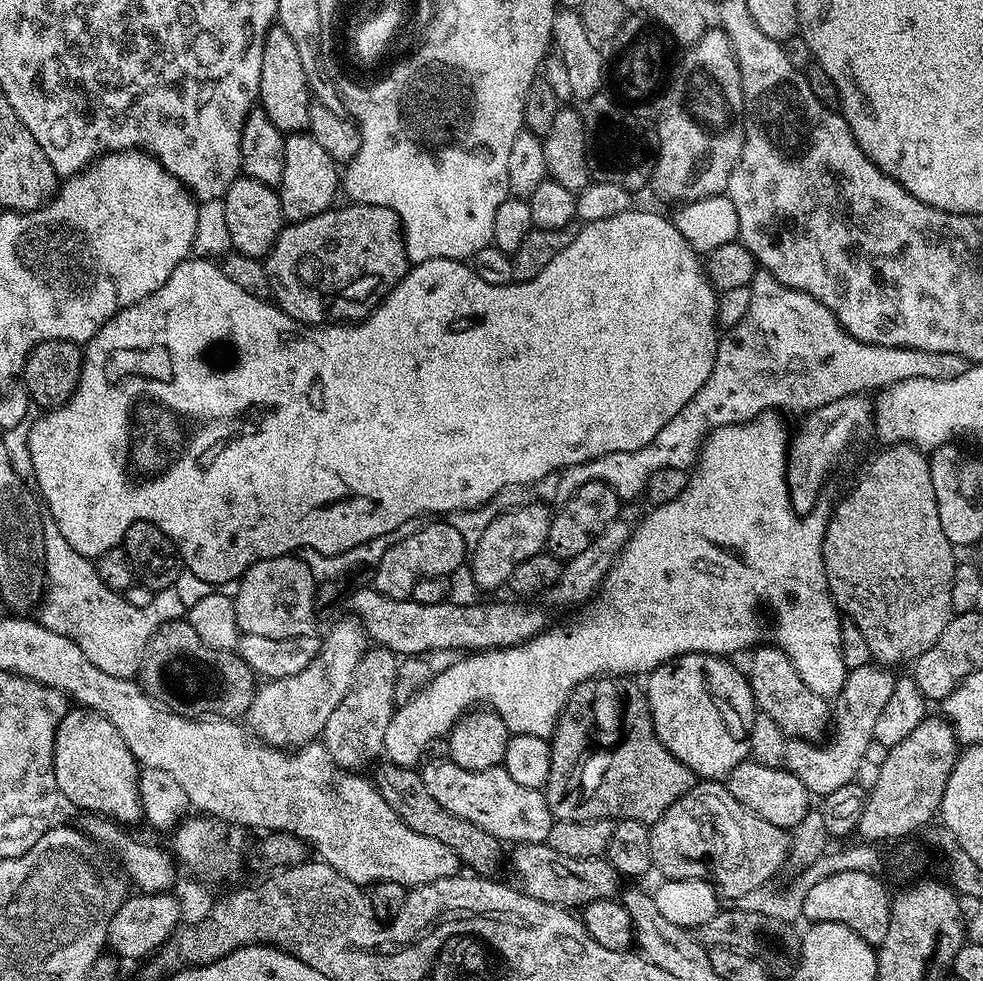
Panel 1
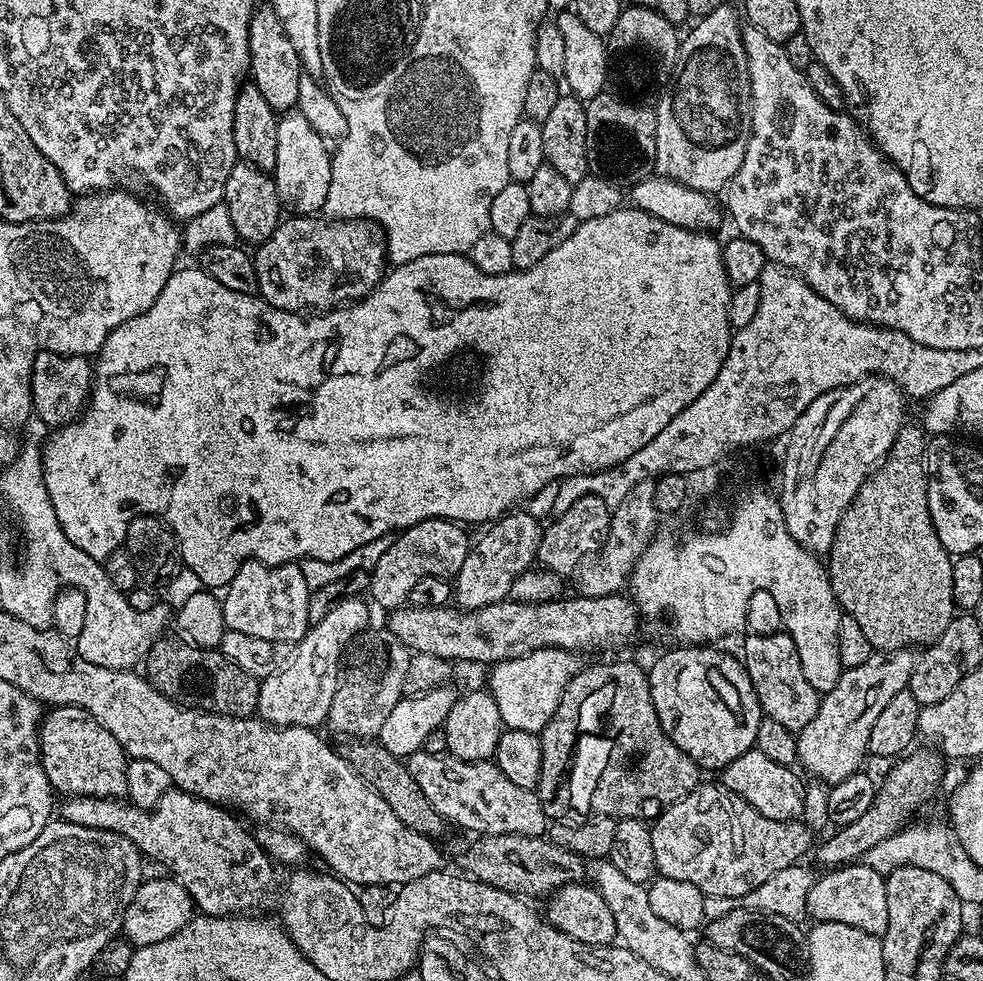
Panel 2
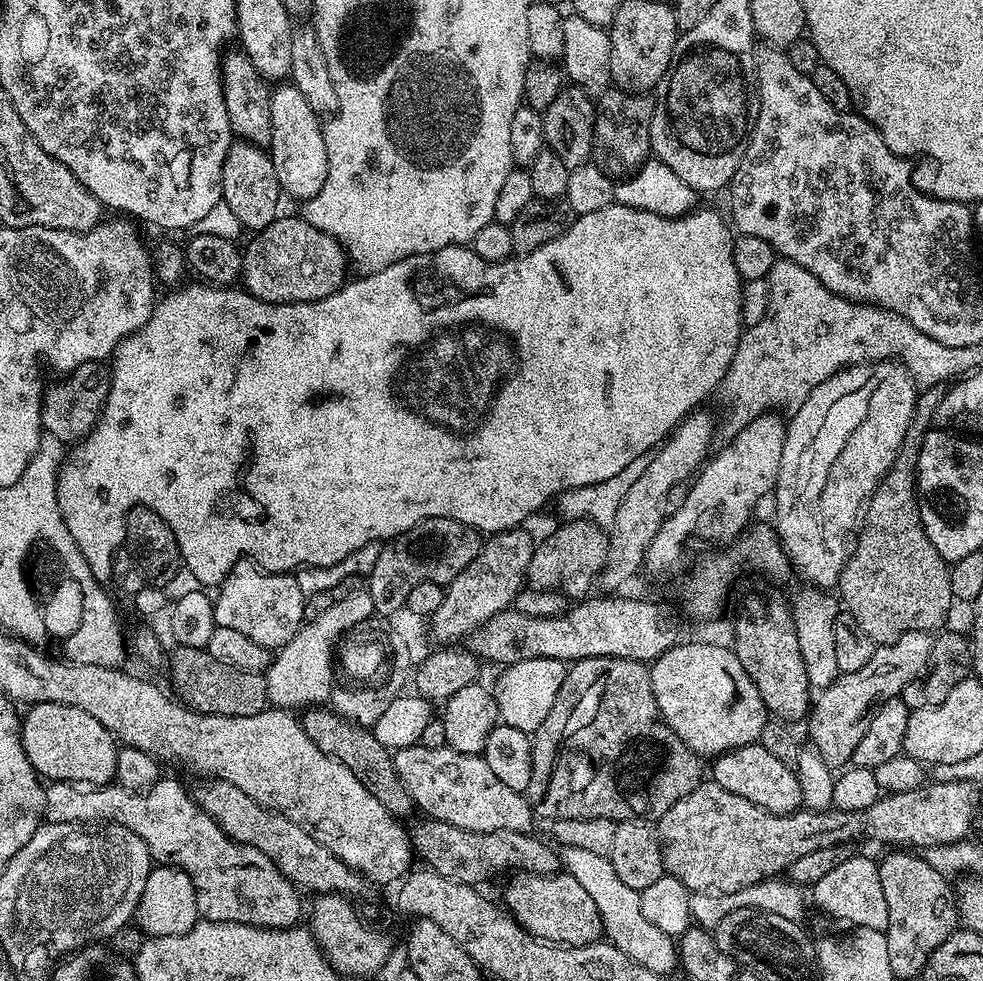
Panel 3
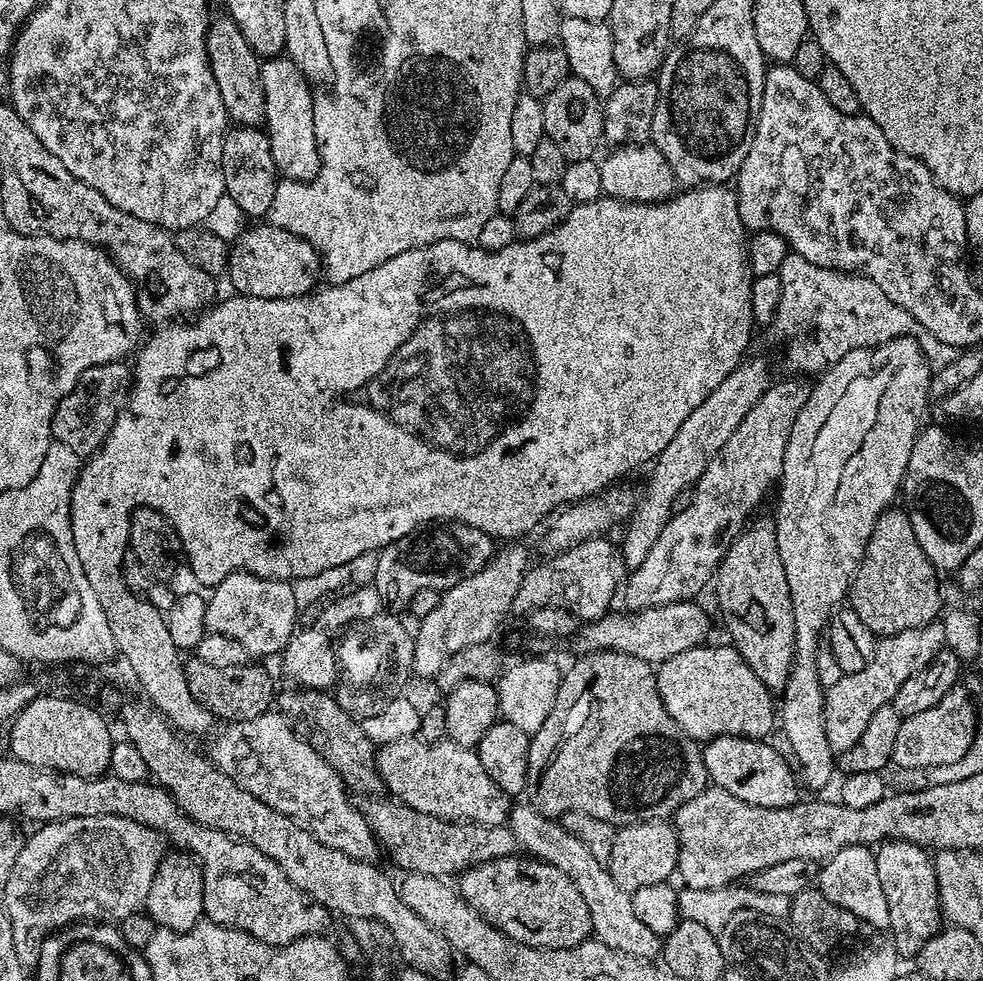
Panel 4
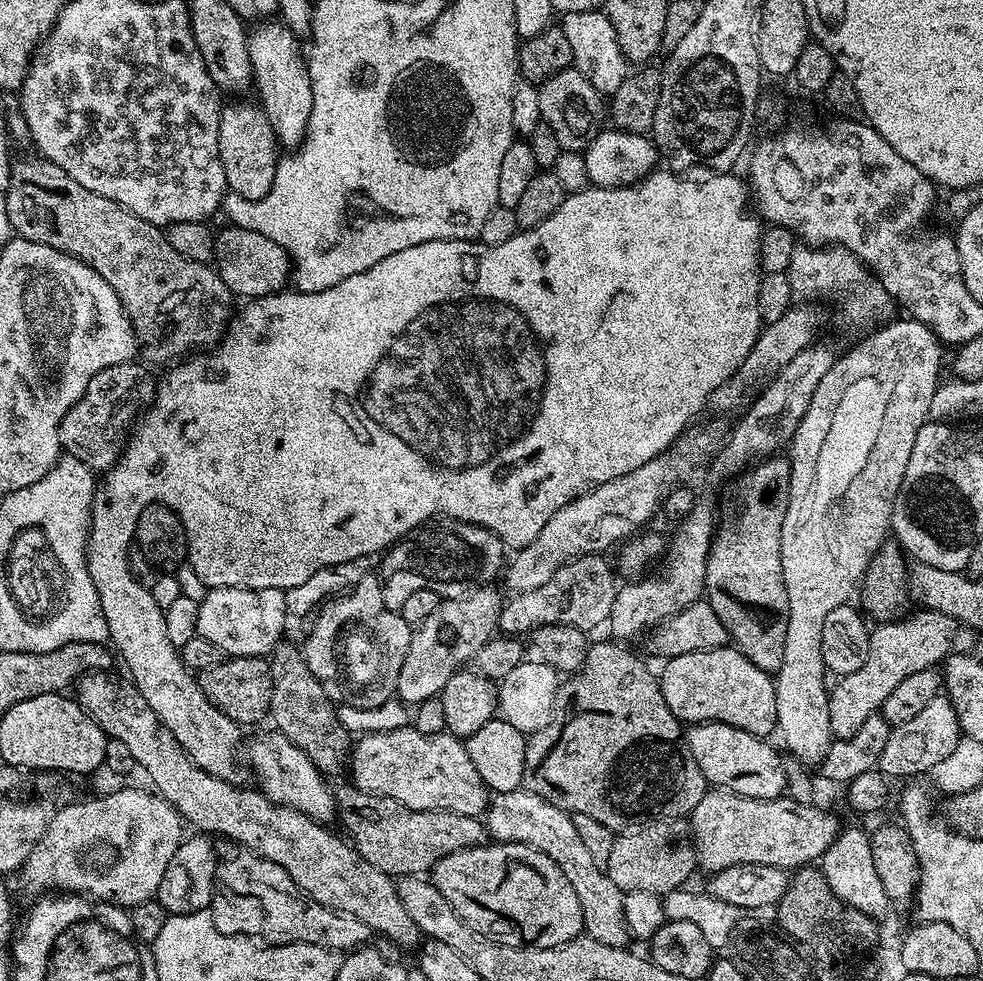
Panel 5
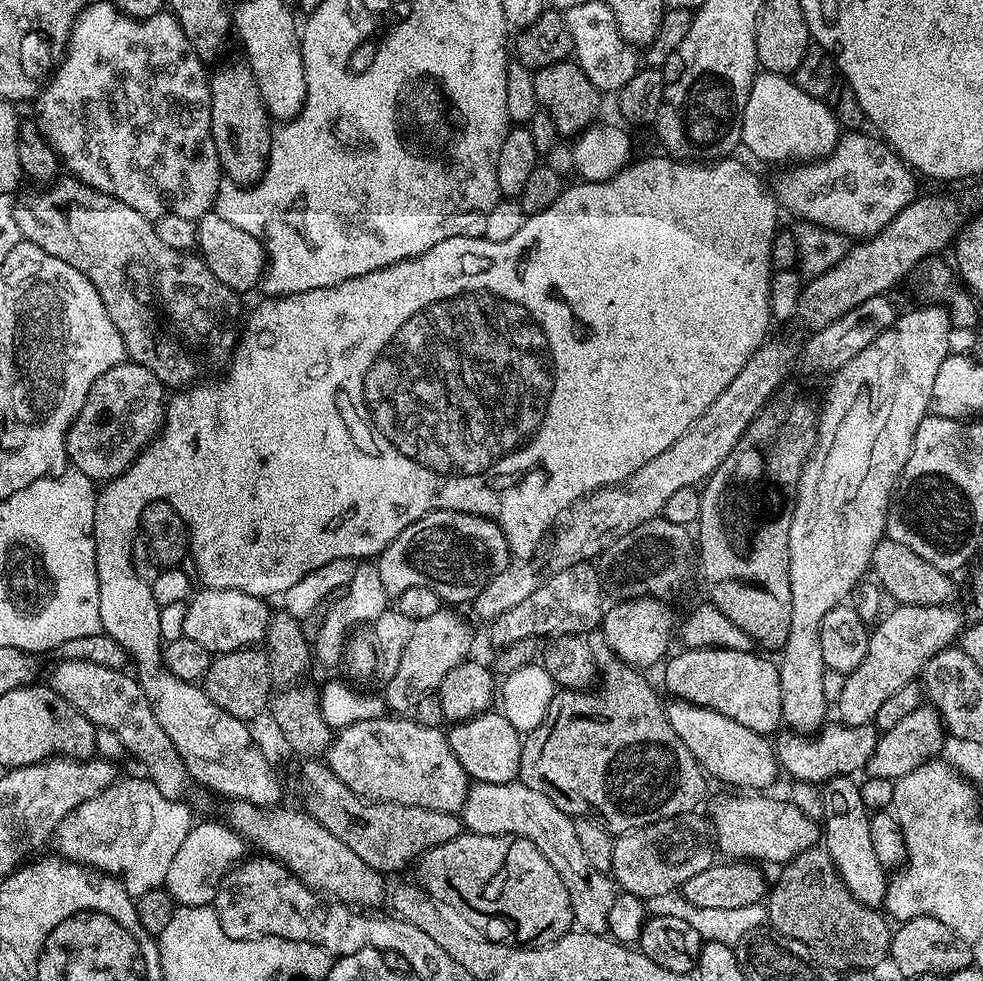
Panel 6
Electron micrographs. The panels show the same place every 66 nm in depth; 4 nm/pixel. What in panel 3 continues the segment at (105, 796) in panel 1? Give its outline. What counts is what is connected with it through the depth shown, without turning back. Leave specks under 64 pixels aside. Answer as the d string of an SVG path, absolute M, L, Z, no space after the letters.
M46 702L45 704L33 704L22 716L20 737L26 750L26 756L34 766L36 775L45 781L70 780L77 786L99 786L111 784L116 778L116 754L118 751L117 737L108 731L98 718L90 718L86 710L78 710L78 706L66 706Z

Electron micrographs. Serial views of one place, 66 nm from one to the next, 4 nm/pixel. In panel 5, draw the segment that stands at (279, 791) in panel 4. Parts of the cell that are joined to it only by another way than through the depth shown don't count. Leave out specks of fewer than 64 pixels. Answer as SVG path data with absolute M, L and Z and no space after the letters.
M277 730L269 736L256 740L248 748L248 760L256 771L255 783L275 804L298 810L317 822L327 821L328 815L336 812L336 798L333 789L328 788L325 773L316 768L314 762L293 742Z

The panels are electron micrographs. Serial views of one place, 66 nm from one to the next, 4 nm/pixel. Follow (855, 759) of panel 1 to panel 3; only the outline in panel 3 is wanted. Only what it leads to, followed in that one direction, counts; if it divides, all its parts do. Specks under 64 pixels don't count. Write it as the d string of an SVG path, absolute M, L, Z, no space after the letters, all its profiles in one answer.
M926 632L902 634L902 638L898 638L893 644L877 647L866 666L859 667L853 673L839 673L835 677L835 683L819 689L820 697L817 700L815 697L806 717L806 725L808 724L808 736L812 739L809 740L811 747L815 748L816 753L826 761L829 768L840 770L851 761L858 742L862 742L862 738L870 726L870 718L873 712L879 708L882 702L886 702L895 696L900 696L904 687L923 670L926 666L926 658L930 658L932 641L933 637Z

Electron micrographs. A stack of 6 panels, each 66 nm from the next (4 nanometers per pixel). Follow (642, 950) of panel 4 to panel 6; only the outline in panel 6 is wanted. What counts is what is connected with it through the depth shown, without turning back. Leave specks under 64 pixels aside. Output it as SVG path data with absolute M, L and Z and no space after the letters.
M519 782L473 783L464 800L462 824L470 832L487 836L521 836L534 842L534 846L542 850L546 862L558 870L558 878L566 882L575 927L581 932L607 933L610 906L614 906L614 898L618 894L617 885L605 873L590 866L582 845L578 843L578 834L574 834L573 817L558 810L546 794L538 794L538 790L530 790L530 786Z

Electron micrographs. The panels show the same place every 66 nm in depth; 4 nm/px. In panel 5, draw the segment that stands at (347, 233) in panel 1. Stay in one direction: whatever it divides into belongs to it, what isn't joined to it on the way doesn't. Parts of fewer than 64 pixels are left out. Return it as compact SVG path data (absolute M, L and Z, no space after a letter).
M235 226L227 227L215 233L214 260L222 282L233 297L255 298L281 291L287 285L284 283L290 280L290 257L285 248L266 238L266 234Z

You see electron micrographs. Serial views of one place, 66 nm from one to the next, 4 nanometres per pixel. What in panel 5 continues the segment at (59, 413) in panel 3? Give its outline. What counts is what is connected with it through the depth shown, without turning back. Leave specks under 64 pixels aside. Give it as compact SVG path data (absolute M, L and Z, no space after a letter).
M136 363L115 364L106 366L106 370L98 370L98 374L90 378L78 402L66 410L58 426L61 449L67 455L78 458L78 462L87 468L107 470L119 460L134 421L155 397L157 381L154 376L152 380L151 374L147 372L149 369L143 363Z

